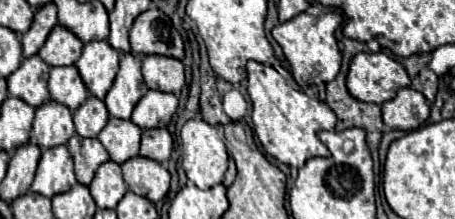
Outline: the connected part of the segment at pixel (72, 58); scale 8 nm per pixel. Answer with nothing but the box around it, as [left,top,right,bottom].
[38,25,84,67]

